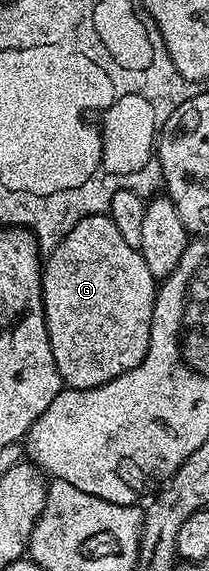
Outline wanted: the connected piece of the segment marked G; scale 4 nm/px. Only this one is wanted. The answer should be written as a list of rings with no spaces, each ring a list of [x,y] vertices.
[[[97,213],[91,217],[80,219],[68,235],[55,249],[45,258],[42,267],[42,302],[44,303],[44,315],[48,327],[48,343],[52,347],[52,359],[56,359],[56,371],[60,371],[63,386],[72,389],[95,389],[128,371],[132,371],[144,359],[150,342],[150,332],[154,322],[154,299],[156,296],[156,279],[152,271],[148,271],[148,263],[144,263],[142,252],[131,247],[120,235],[116,223],[106,213]]]

